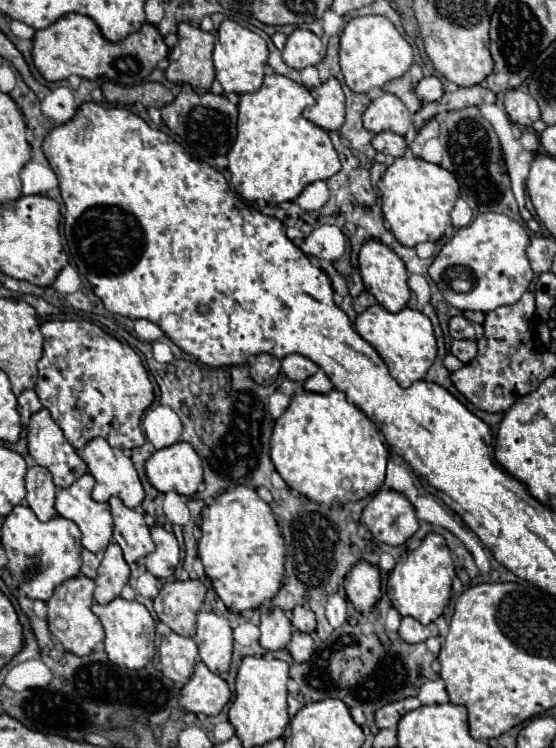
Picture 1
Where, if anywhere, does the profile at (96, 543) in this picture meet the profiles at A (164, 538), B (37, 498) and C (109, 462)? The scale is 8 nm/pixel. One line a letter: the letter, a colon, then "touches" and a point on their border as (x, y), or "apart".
A: apart
B: touches (54, 501)
C: touches (92, 488)

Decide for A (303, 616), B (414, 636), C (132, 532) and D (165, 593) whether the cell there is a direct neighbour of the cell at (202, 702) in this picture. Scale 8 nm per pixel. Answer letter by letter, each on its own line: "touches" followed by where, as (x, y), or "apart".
A: apart
B: apart
C: apart
D: apart

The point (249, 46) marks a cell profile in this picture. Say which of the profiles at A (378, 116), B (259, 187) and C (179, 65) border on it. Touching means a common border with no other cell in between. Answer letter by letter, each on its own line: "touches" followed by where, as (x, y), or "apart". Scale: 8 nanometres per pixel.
A: apart
B: touches (257, 89)
C: touches (211, 57)

